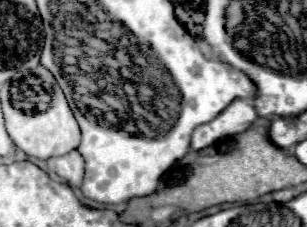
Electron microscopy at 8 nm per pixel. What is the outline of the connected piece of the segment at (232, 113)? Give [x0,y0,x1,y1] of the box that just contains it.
[192,97,256,149]

